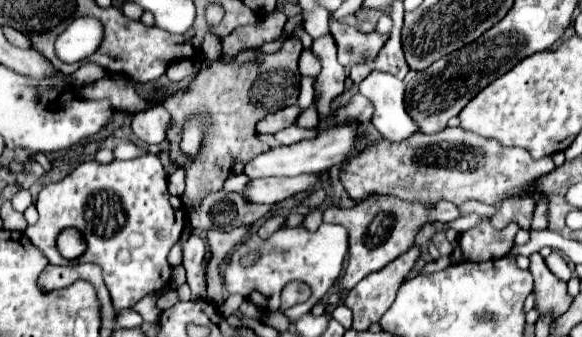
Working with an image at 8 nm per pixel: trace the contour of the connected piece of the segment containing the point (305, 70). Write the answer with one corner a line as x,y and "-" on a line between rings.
303,50
299,58
299,72
303,76
317,76
319,74
319,58
309,50

